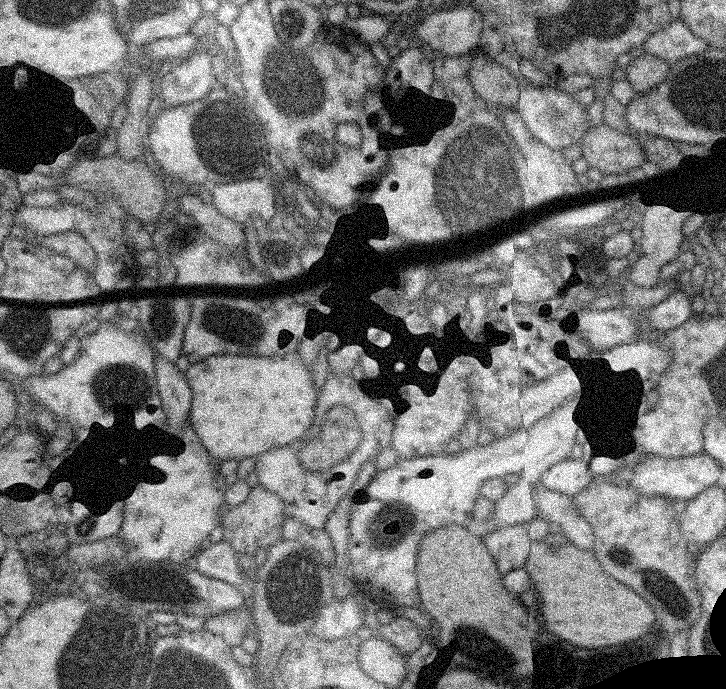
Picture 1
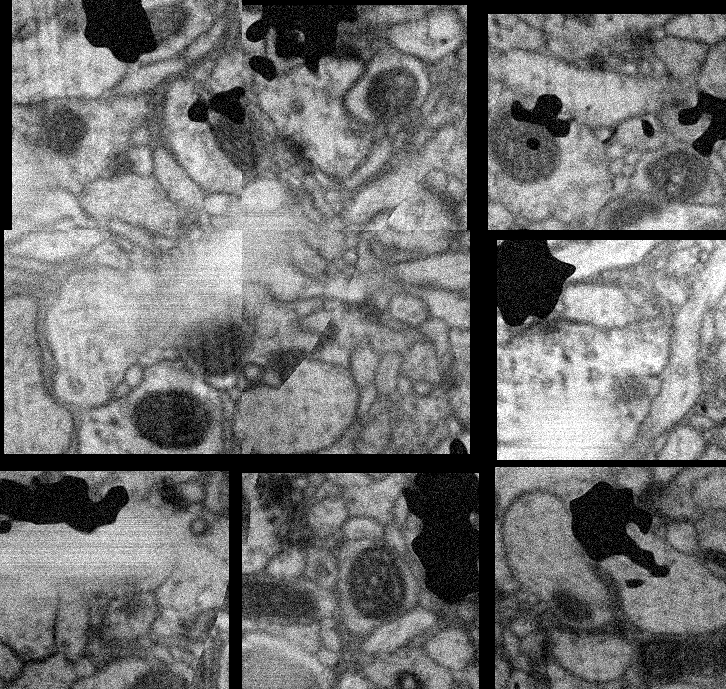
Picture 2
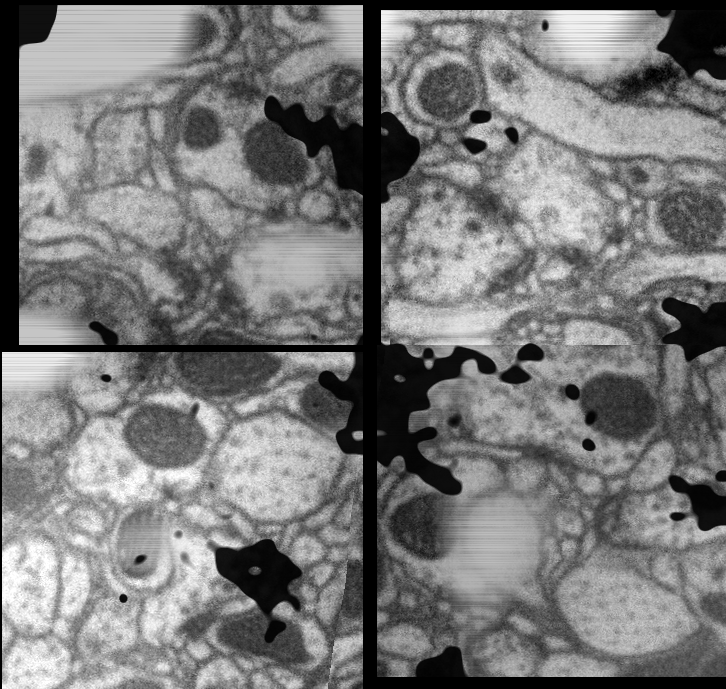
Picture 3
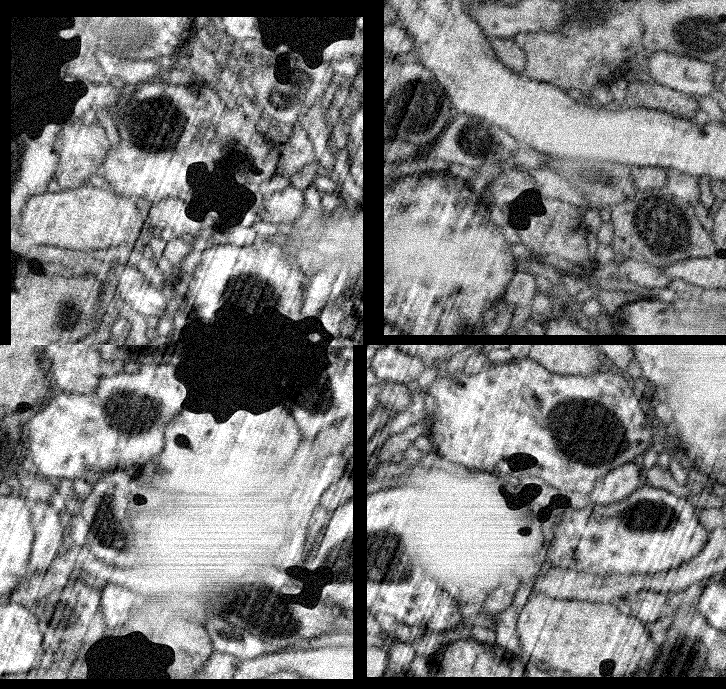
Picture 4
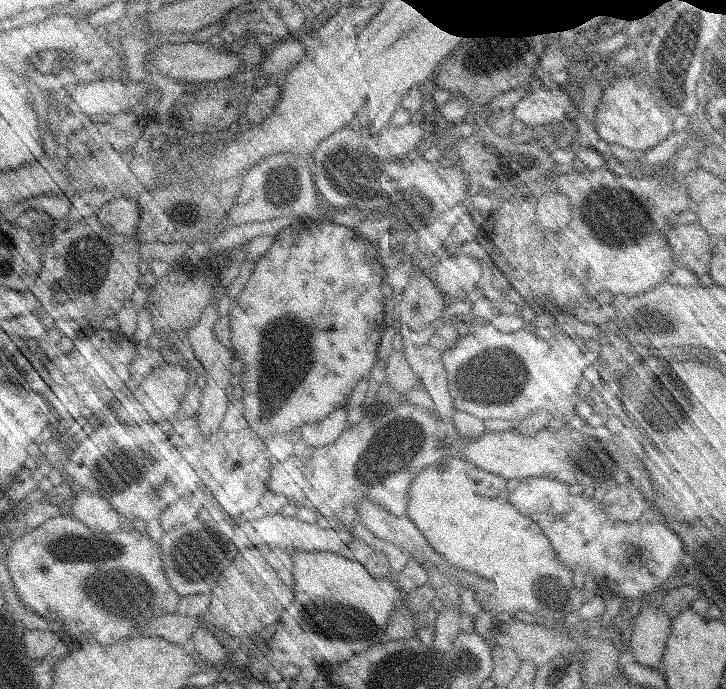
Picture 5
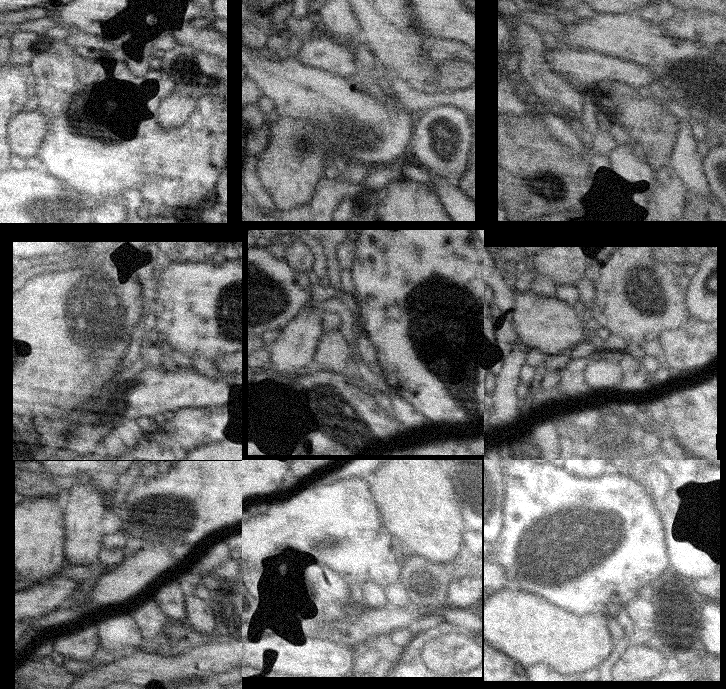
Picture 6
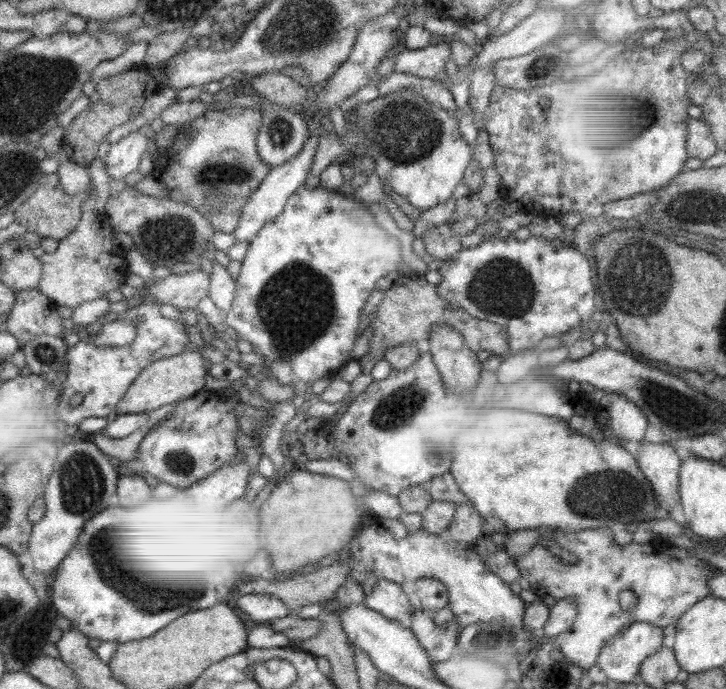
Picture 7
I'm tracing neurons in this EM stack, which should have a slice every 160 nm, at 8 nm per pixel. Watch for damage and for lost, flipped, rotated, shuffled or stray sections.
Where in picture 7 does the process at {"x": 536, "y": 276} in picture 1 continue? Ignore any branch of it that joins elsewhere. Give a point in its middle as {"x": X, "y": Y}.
{"x": 167, "y": 381}

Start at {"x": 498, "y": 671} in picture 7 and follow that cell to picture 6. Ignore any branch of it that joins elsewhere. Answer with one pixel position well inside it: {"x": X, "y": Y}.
{"x": 289, "y": 654}

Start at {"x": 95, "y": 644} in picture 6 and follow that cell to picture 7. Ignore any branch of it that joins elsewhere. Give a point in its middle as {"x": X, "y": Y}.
{"x": 661, "y": 669}

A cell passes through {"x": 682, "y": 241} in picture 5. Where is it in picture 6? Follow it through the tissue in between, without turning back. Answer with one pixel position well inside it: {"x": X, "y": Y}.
{"x": 25, "y": 132}

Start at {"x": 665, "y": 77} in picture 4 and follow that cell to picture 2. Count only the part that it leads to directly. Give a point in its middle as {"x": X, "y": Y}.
{"x": 706, "y": 23}

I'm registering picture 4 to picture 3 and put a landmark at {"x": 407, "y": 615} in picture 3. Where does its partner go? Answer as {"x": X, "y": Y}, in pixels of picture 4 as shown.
{"x": 378, "y": 643}

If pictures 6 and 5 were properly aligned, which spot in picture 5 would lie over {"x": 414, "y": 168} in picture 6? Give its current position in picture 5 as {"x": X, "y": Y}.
{"x": 314, "y": 209}

